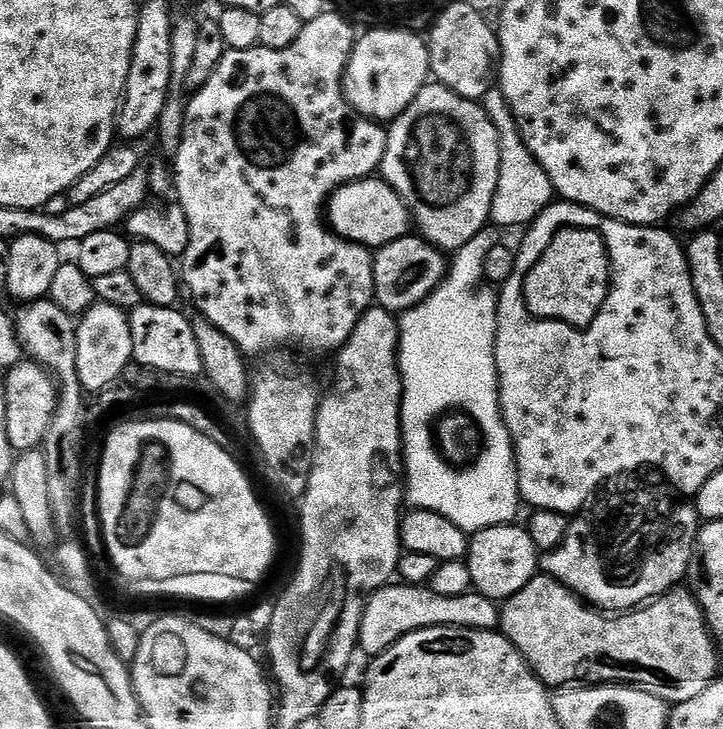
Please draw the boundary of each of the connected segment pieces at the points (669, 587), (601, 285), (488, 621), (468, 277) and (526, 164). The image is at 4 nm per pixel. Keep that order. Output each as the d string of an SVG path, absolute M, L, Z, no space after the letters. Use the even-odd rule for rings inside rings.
M578 518L569 523L568 528L562 533L564 544L557 546L553 552L543 553L543 575L552 577L560 584L576 593L581 600L608 614L623 614L629 610L635 610L661 596L665 592L671 592L677 587L680 579L689 575L692 566L692 554L696 550L696 536L700 528L692 528L692 524L680 524L680 528L672 528L672 544L664 548L664 556L657 560L645 560L640 572L640 580L633 584L615 584L604 573L605 561L594 555L592 543L586 536L584 523Z
M562 224L562 228L554 228L548 246L518 246L518 248L534 248L536 254L524 256L524 262L516 262L524 268L520 284L528 284L528 300L530 308L536 314L549 316L559 313L570 318L574 326L586 326L594 322L594 314L599 314L597 307L603 300L606 291L606 260L604 260L604 230L598 226L580 226L580 224ZM565 284L572 288L575 304L566 297L556 295ZM548 296L552 296L548 300Z
M427 586L392 587L378 589L364 607L358 648L368 658L379 656L406 634L423 628L476 628L480 632L499 629L500 608L497 601L486 598L475 590L458 594L458 598L442 598L442 594L434 594Z
M485 226L481 232L466 246L457 248L446 268L446 275L439 286L418 302L414 307L399 317L400 325L400 379L404 382L404 399L400 402L400 427L402 429L402 483L407 503L412 503L413 509L421 508L442 514L442 518L454 518L454 522L464 522L464 529L468 530L470 522L470 496L478 496L478 530L482 529L482 522L490 528L500 524L511 524L517 518L516 507L521 507L520 487L516 477L516 449L512 447L512 435L504 421L504 413L500 411L500 382L496 374L496 306L498 296L495 291L487 287L480 288L485 283L484 259L494 246L501 243L502 236L495 227ZM455 405L461 411L470 410L479 419L479 423L486 430L486 455L480 460L479 468L467 472L467 475L457 476L444 467L440 460L433 455L432 444L426 434L428 417L445 406Z
M493 86L484 95L482 107L487 116L494 122L499 132L499 176L498 186L495 187L494 202L491 204L491 223L498 228L512 228L514 226L528 226L553 203L555 188L549 176L541 168L541 164L534 158L524 142L524 137L513 118L512 108L499 87Z

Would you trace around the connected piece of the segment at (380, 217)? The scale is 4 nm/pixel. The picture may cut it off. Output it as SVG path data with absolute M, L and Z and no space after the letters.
M383 178L353 180L337 188L327 201L326 220L336 235L362 244L369 250L381 248L383 244L394 242L410 232L408 208Z

